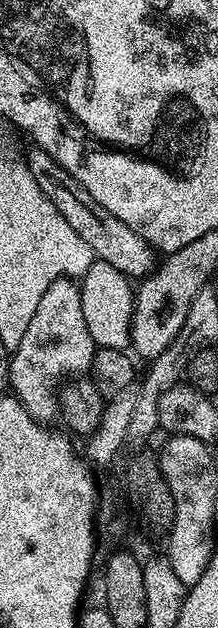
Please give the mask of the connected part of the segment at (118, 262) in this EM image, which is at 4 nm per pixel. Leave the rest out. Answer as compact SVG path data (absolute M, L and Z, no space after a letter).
M33 148L33 151L28 151L27 161L29 171L35 176L35 184L39 184L39 188L43 188L47 200L51 200L51 204L55 204L55 208L59 208L63 220L67 220L67 224L71 224L71 228L75 228L75 232L79 232L79 237L85 241L87 248L91 248L94 259L111 264L120 274L124 274L130 280L142 280L153 273L155 251L152 246L147 244L147 240L143 240L143 236L139 236L139 232L131 232L131 228L127 228L127 224L123 224L123 220L119 220L119 216L111 216L111 212L107 212L107 208L103 208L103 204L99 204L99 200L95 200L95 196L91 196L91 192L87 192L87 188L83 188L83 184L79 184L79 180L75 180L75 176L71 176L65 171L46 150Z

